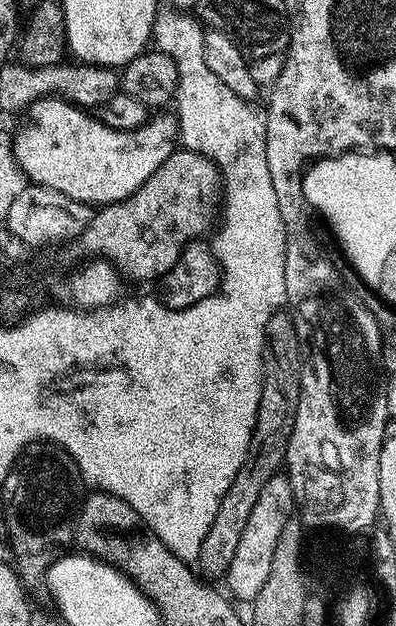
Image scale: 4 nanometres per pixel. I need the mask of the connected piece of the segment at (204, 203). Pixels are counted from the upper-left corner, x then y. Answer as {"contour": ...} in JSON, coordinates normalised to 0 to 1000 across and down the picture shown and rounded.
{"contour":[[[449,235],[432,248],[422,248],[422,254],[412,254],[391,280],[381,280],[381,286],[371,286],[371,292],[361,292],[351,305],[308,321],[253,329],[237,339],[230,356],[205,371],[199,390],[225,407],[253,407],[263,415],[285,419],[308,444],[326,447],[328,442],[336,449],[414,444],[417,438],[432,433],[432,427],[442,427],[452,407],[477,393],[480,385],[500,383],[510,377],[508,371],[528,358],[540,358],[543,329],[558,307],[558,278],[538,265],[533,254],[480,238]]]}

